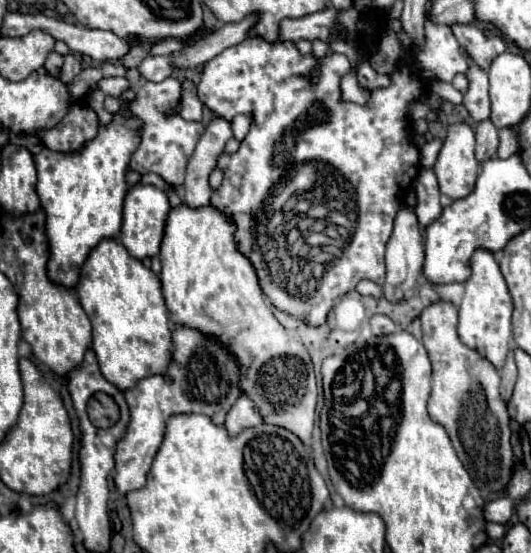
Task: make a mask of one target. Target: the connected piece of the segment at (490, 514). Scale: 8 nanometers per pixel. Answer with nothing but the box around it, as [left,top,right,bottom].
[485,497,513,523]

